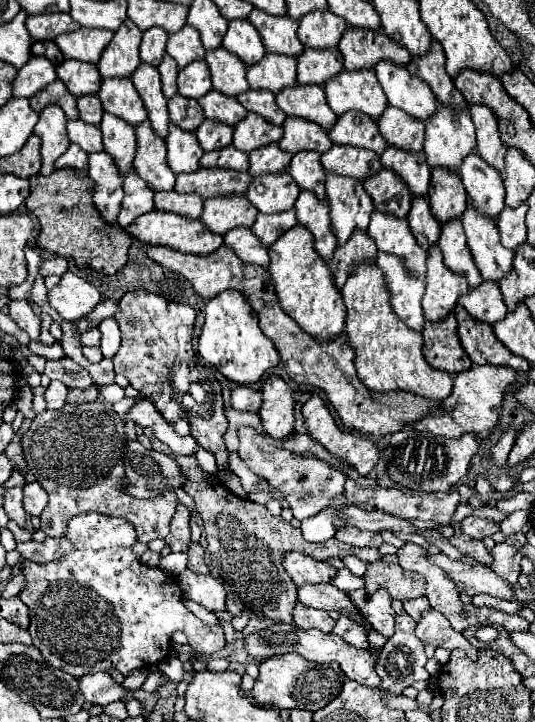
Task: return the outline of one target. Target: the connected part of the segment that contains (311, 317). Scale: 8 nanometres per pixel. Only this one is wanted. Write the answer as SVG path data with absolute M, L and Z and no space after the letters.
M296 224L268 248L268 254L270 254L268 272L272 276L278 304L282 306L282 310L318 342L338 338L344 332L346 308L340 290L334 286L328 266L314 250L312 234L308 234L308 230L302 230L302 226Z

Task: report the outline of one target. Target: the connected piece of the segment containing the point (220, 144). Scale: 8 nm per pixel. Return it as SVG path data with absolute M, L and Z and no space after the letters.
M204 120L198 126L196 136L198 136L200 146L204 148L204 152L218 150L218 148L224 148L224 146L232 144L232 126L218 124L214 120Z

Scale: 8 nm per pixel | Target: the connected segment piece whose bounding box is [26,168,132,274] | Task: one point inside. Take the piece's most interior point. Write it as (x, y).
(70, 226)

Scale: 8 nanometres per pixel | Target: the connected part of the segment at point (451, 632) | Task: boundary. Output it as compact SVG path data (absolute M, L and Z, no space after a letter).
M426 610L422 612L418 624L416 624L416 636L424 642L424 644L432 644L432 646L442 646L448 650L464 650L466 656L470 660L478 658L478 648L472 646L464 634L456 632L450 622L446 622L446 618L442 618L442 614L438 614L436 610Z

